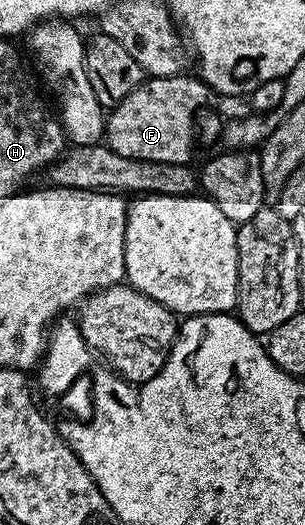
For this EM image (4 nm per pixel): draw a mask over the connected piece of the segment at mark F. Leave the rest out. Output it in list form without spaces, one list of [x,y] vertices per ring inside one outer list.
[[[180,75],[178,77],[147,77],[143,84],[138,85],[129,95],[125,95],[125,99],[121,99],[121,103],[110,110],[105,117],[105,144],[113,151],[117,151],[117,155],[125,155],[129,159],[141,159],[142,161],[152,161],[153,163],[177,163],[178,165],[188,164],[192,159],[191,152],[195,149],[195,112],[206,103],[210,97],[213,97],[213,91],[198,76]]]

